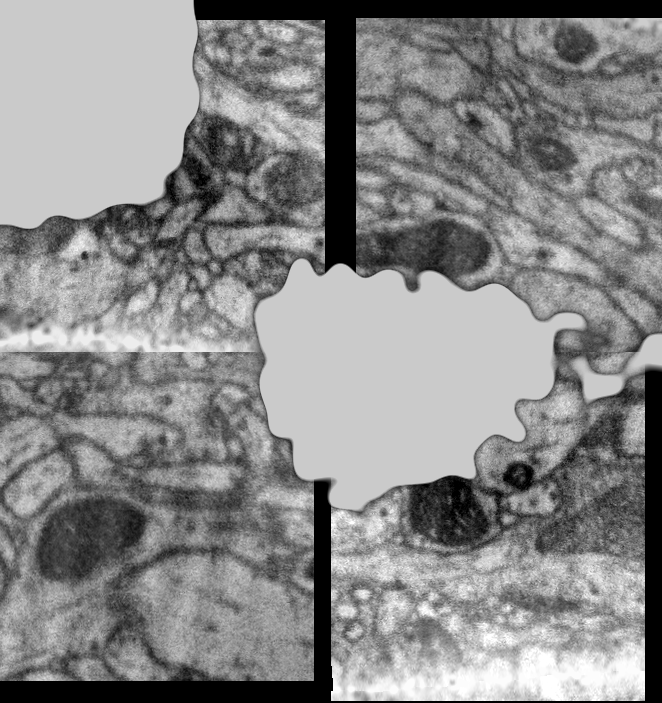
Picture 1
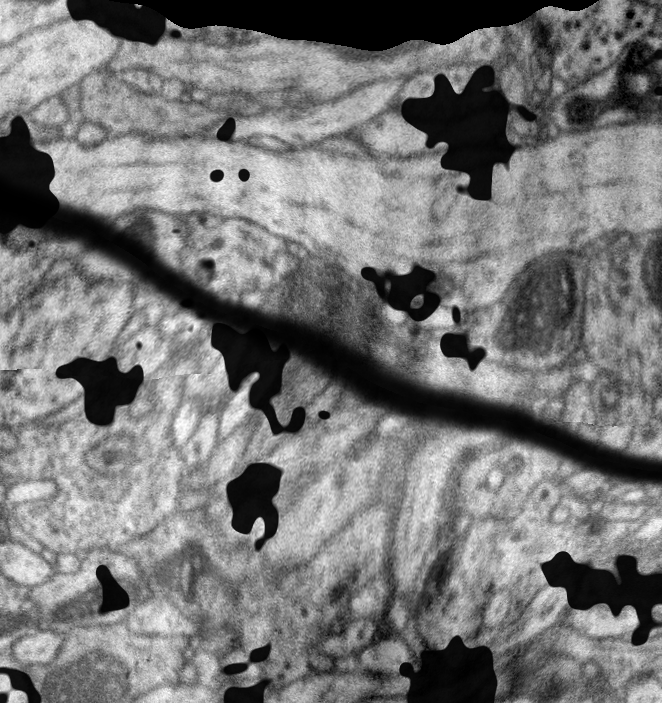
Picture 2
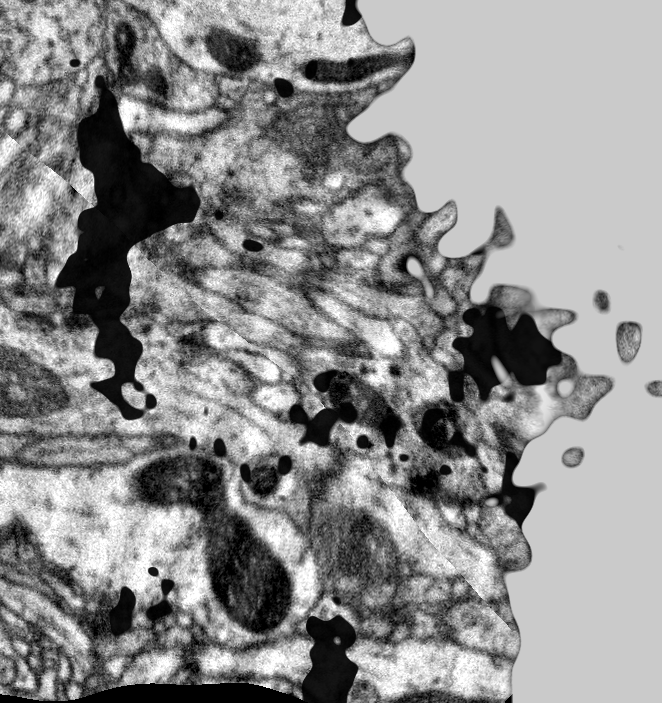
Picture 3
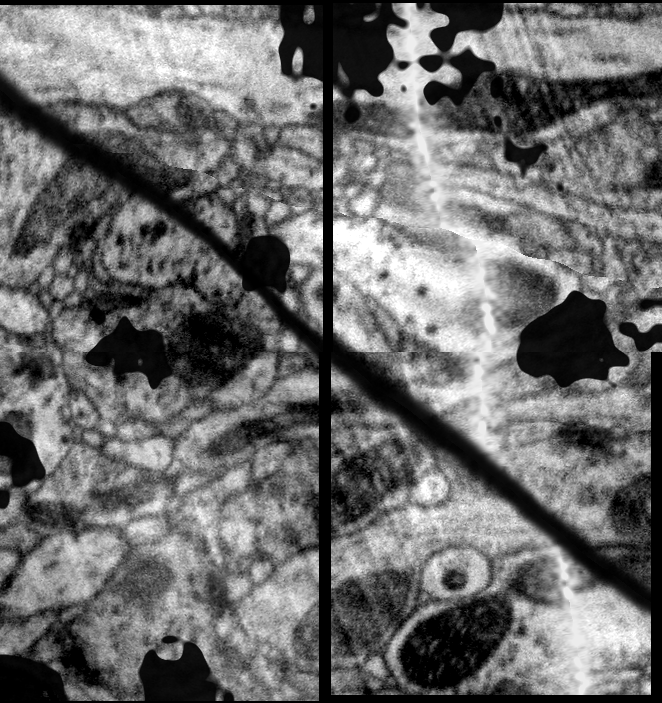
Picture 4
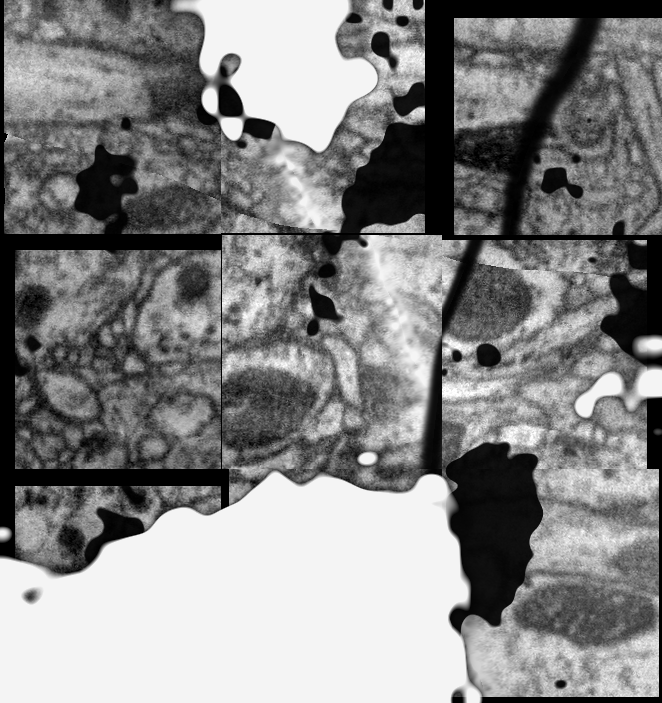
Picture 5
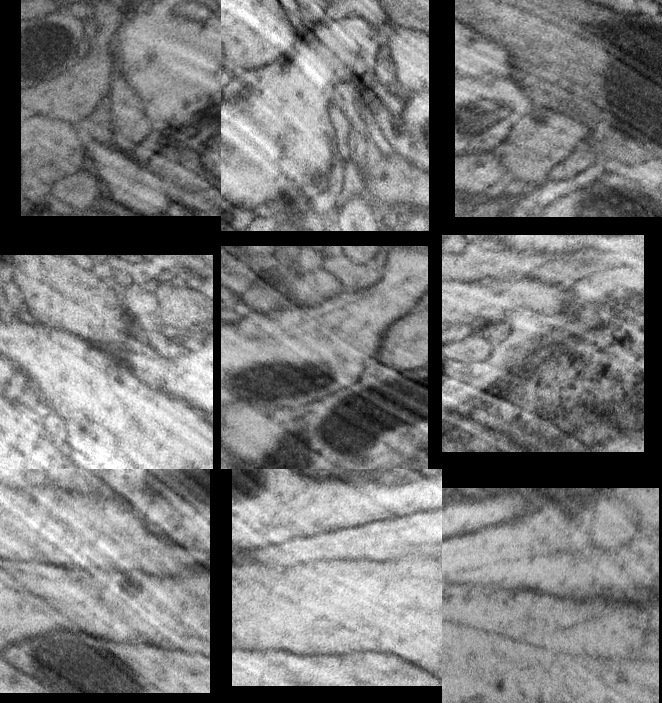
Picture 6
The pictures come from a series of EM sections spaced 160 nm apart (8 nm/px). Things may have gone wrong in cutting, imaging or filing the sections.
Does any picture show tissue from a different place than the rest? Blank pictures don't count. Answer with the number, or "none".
6

